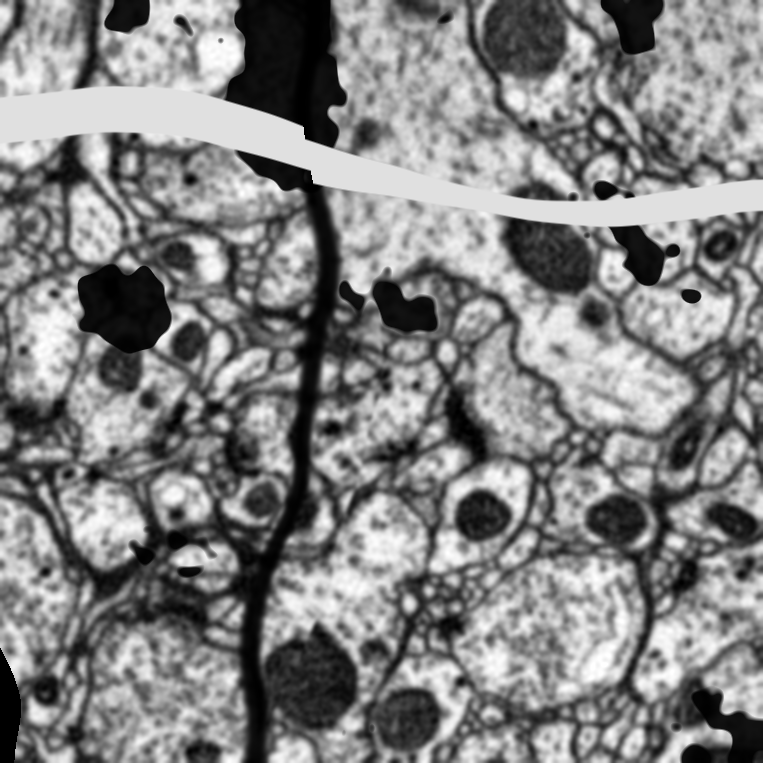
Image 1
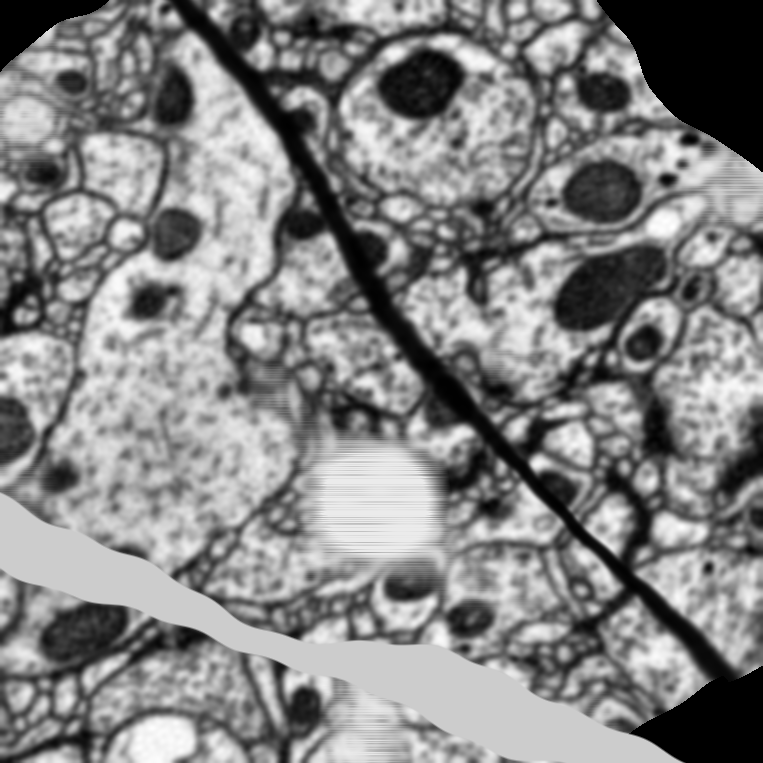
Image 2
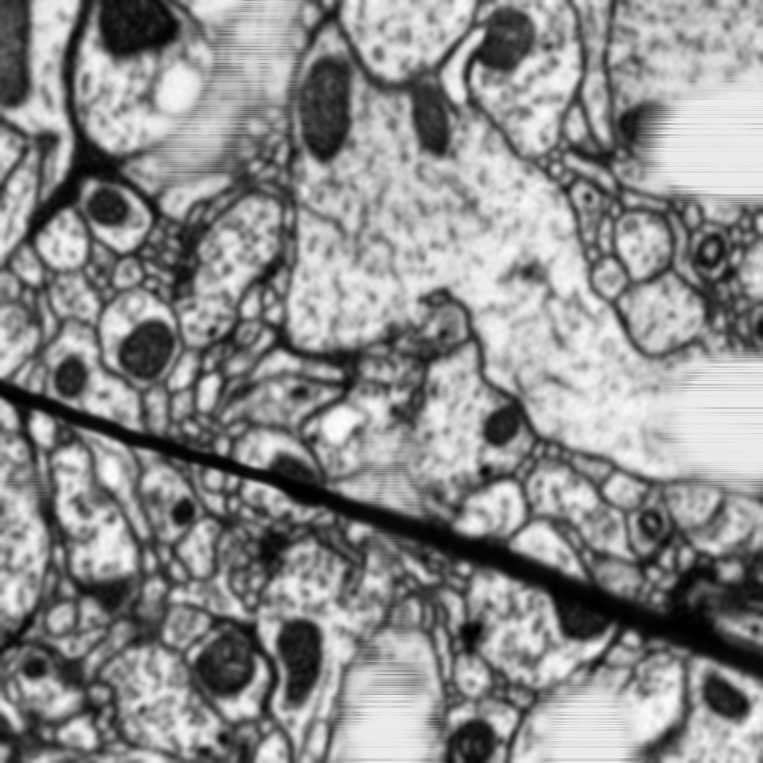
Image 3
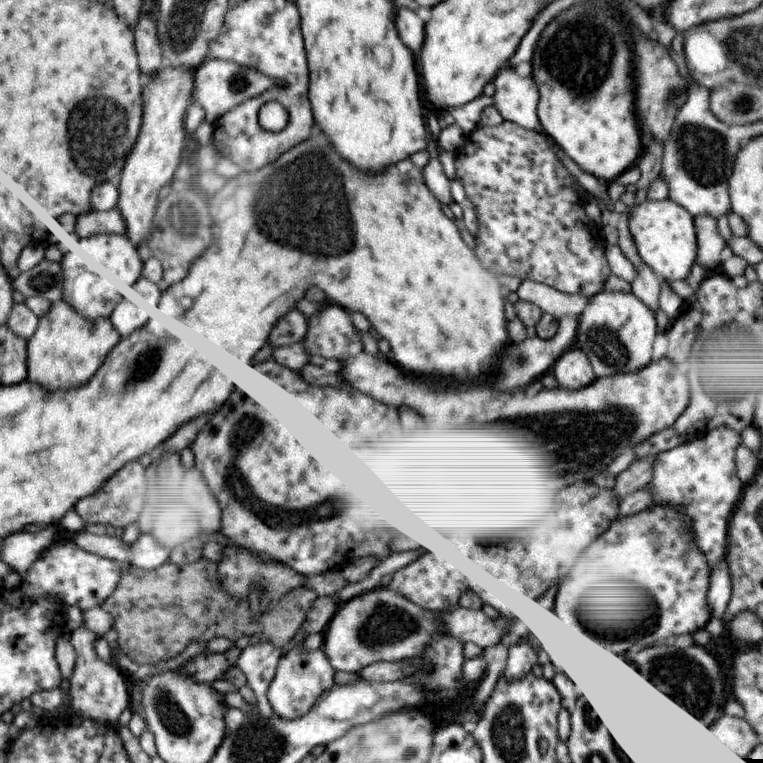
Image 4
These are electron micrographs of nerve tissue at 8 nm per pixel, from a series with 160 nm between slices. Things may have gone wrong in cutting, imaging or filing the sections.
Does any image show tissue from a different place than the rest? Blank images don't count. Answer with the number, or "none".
none

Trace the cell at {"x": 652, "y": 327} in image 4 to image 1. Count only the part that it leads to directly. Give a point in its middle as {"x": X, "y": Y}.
{"x": 179, "y": 329}

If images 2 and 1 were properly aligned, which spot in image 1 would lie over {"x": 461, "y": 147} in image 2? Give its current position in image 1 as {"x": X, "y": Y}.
{"x": 521, "y": 636}

